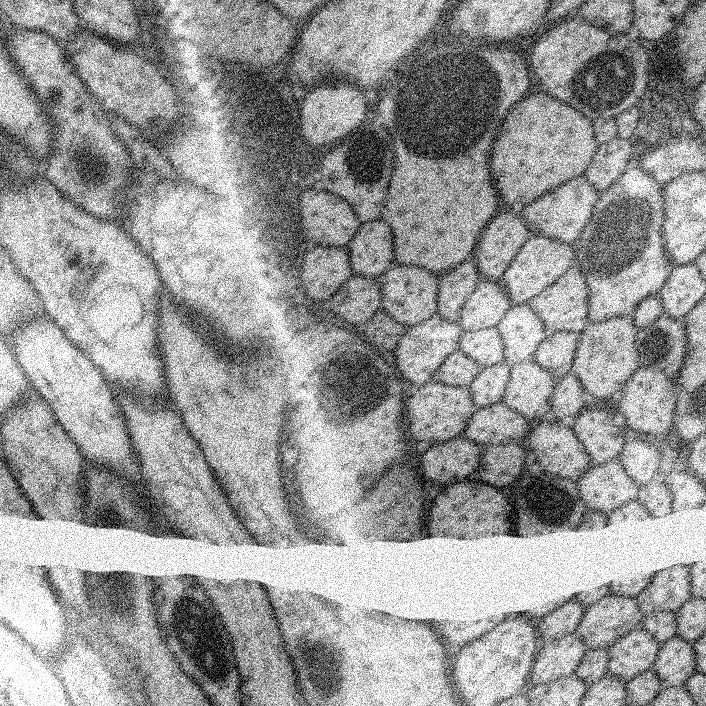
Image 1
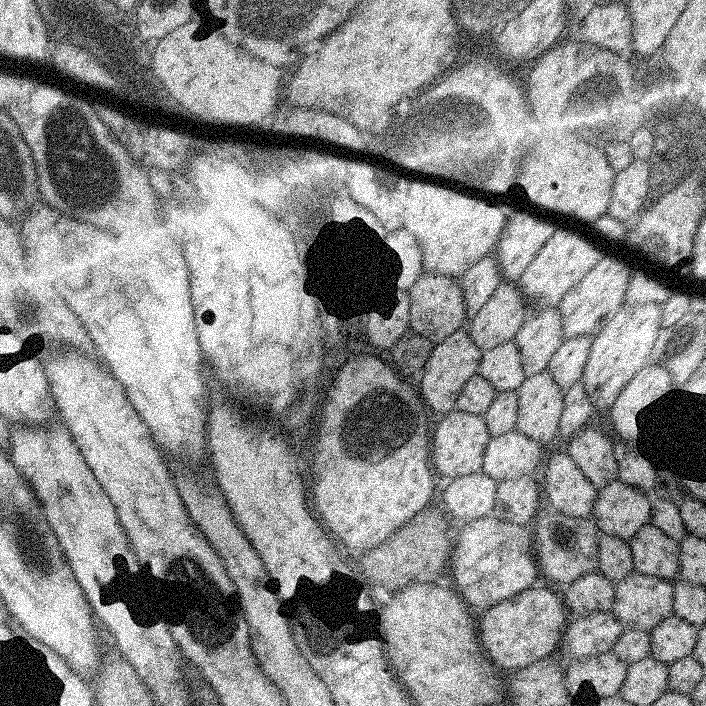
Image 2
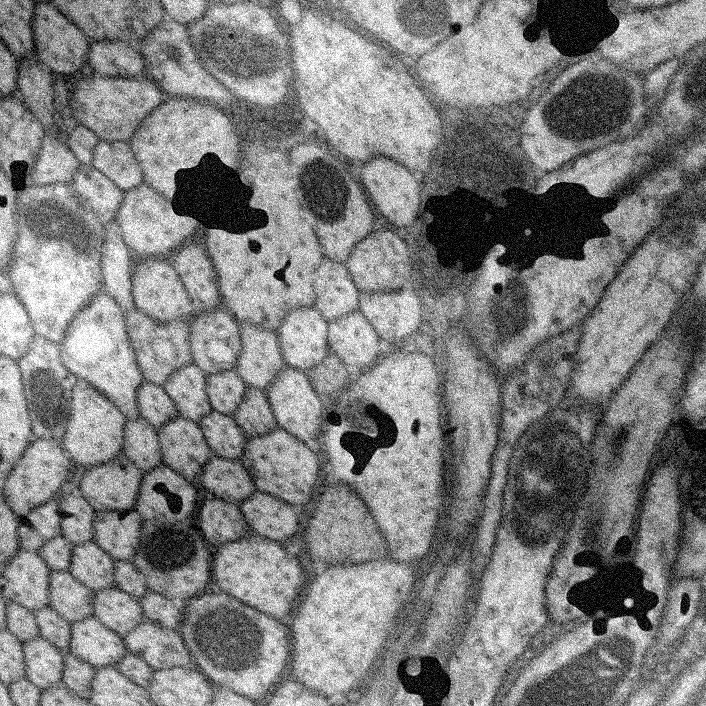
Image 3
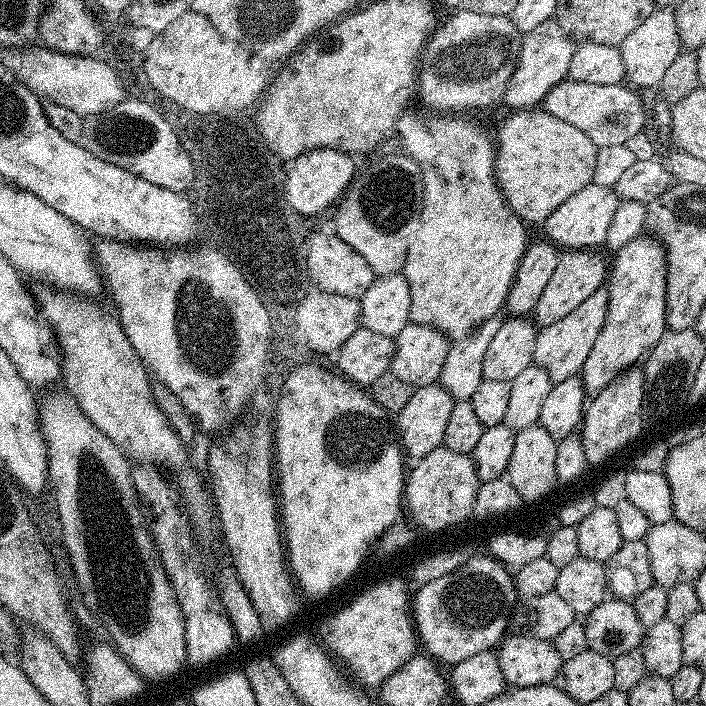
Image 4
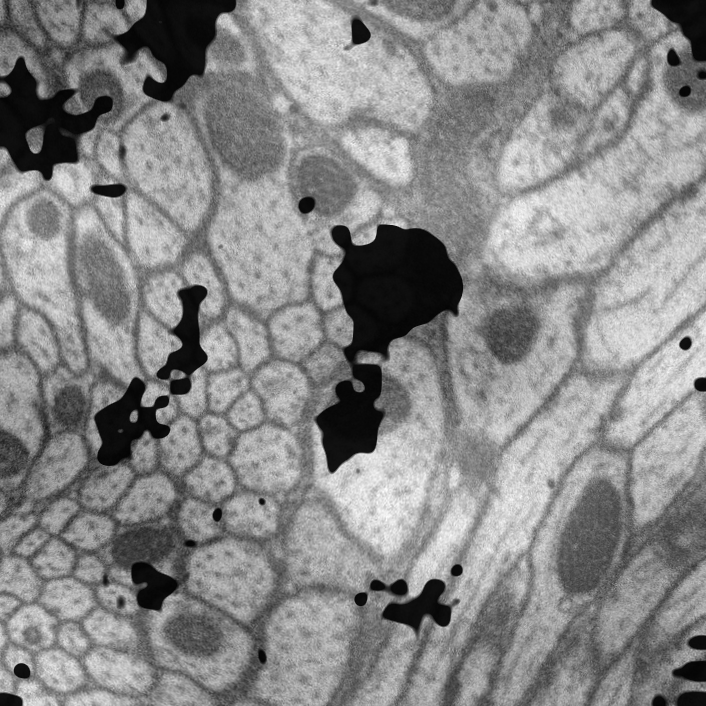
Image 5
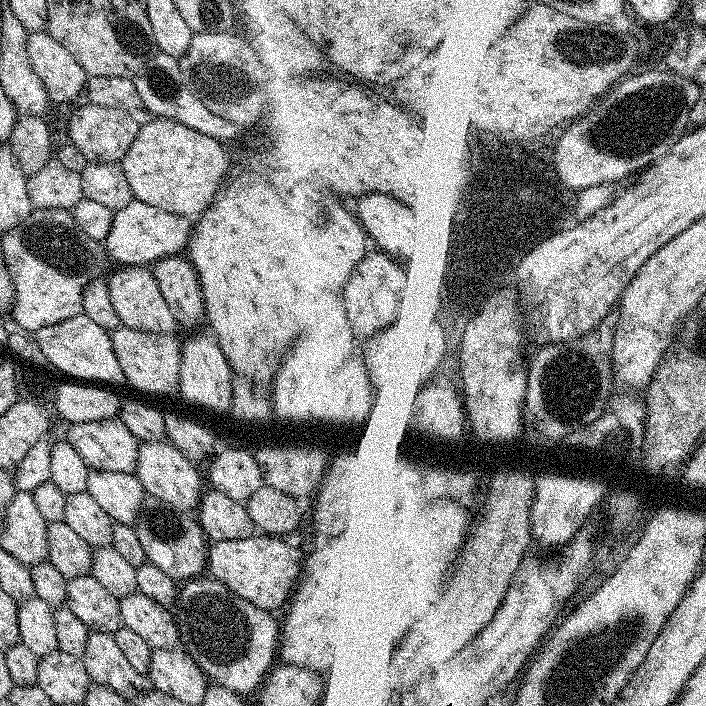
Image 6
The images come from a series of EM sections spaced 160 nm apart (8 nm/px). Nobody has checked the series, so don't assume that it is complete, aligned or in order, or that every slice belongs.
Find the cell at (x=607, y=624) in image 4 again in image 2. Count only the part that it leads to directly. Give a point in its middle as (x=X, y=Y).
(x=676, y=639)

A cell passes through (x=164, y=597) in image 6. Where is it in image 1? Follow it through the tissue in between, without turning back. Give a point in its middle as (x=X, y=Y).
(x=563, y=622)

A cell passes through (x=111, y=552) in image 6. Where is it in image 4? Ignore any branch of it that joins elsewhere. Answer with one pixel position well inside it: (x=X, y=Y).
(x=580, y=587)

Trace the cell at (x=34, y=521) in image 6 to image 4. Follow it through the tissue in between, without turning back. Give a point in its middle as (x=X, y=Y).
(x=677, y=553)

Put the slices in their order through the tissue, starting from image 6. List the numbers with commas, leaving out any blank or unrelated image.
6, 3, 4, 5, 1, 2

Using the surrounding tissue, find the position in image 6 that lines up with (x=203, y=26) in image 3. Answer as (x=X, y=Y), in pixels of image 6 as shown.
(x=179, y=56)

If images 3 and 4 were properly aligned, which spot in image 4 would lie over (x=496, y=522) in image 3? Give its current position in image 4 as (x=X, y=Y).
(x=219, y=562)

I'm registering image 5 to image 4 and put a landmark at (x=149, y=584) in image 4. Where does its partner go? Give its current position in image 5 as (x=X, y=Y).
(x=561, y=547)

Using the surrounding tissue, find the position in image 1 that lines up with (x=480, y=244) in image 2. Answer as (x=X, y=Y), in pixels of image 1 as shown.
(x=457, y=240)

